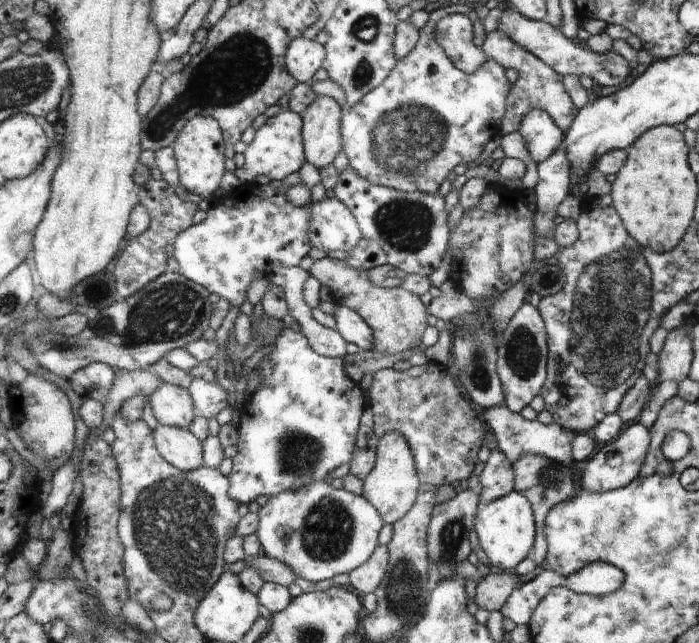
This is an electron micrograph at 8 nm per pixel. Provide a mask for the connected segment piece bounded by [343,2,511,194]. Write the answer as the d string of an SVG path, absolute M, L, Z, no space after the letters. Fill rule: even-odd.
M455 2L455 6L443 6L433 12L429 12L427 24L419 30L419 40L415 48L397 62L397 66L389 72L389 76L367 96L355 104L345 116L343 116L343 146L349 154L351 166L359 176L369 180L373 186L385 186L399 192L423 192L423 194L435 194L437 186L443 182L443 178L453 170L459 162L471 162L481 152L483 144L501 130L503 116L507 112L507 96L509 96L509 80L505 78L503 66L495 60L487 60L487 64L477 66L475 70L463 72L459 70L443 52L443 48L433 40L433 28L443 16L461 14L467 16L473 24L473 36L475 44L481 46L483 42L483 28L481 20L475 16L475 8L469 8L461 2Z

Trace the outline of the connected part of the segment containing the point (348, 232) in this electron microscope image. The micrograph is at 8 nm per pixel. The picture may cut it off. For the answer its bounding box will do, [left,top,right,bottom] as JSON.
[311,198,363,252]

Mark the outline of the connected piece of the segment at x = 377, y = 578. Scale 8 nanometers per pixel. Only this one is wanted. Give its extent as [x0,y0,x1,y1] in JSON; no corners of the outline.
[349,546,389,594]

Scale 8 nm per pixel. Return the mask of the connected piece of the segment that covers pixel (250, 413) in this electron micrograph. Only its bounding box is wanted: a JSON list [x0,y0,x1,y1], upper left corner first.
[229,330,363,504]

